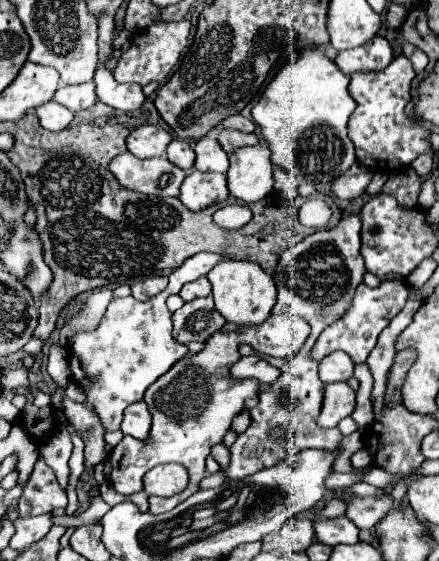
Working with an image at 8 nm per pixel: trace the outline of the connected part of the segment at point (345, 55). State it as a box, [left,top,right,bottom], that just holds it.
[336,36,392,76]

